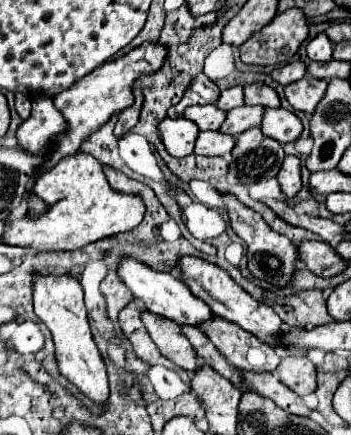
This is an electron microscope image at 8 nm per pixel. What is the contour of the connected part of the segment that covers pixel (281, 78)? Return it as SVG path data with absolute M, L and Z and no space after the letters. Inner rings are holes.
M293 61L287 63L285 67L279 67L271 73L271 77L281 83L281 85L291 85L293 81L299 81L301 77L307 75L307 61Z

